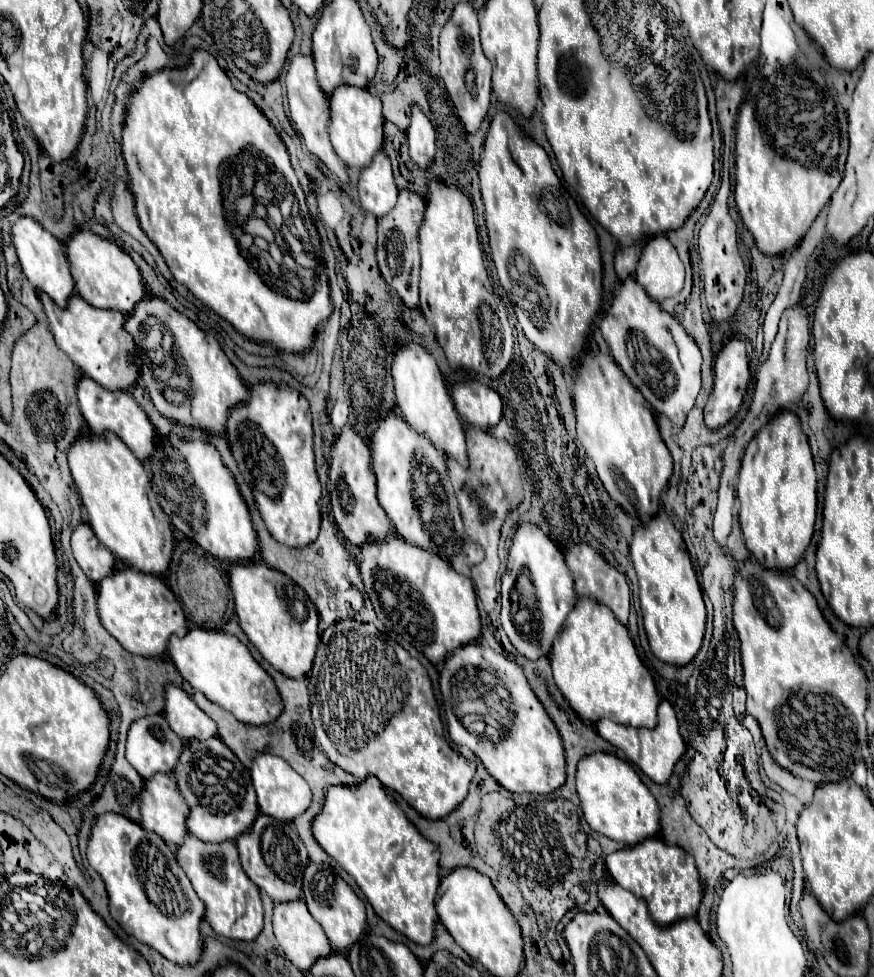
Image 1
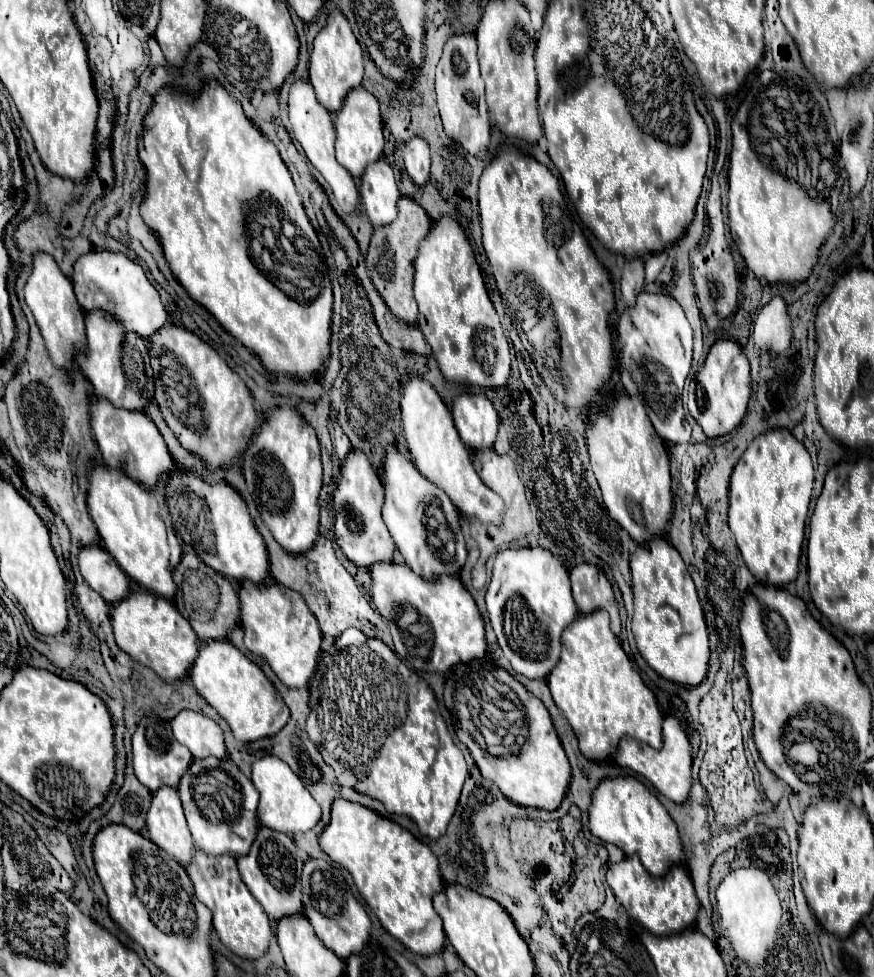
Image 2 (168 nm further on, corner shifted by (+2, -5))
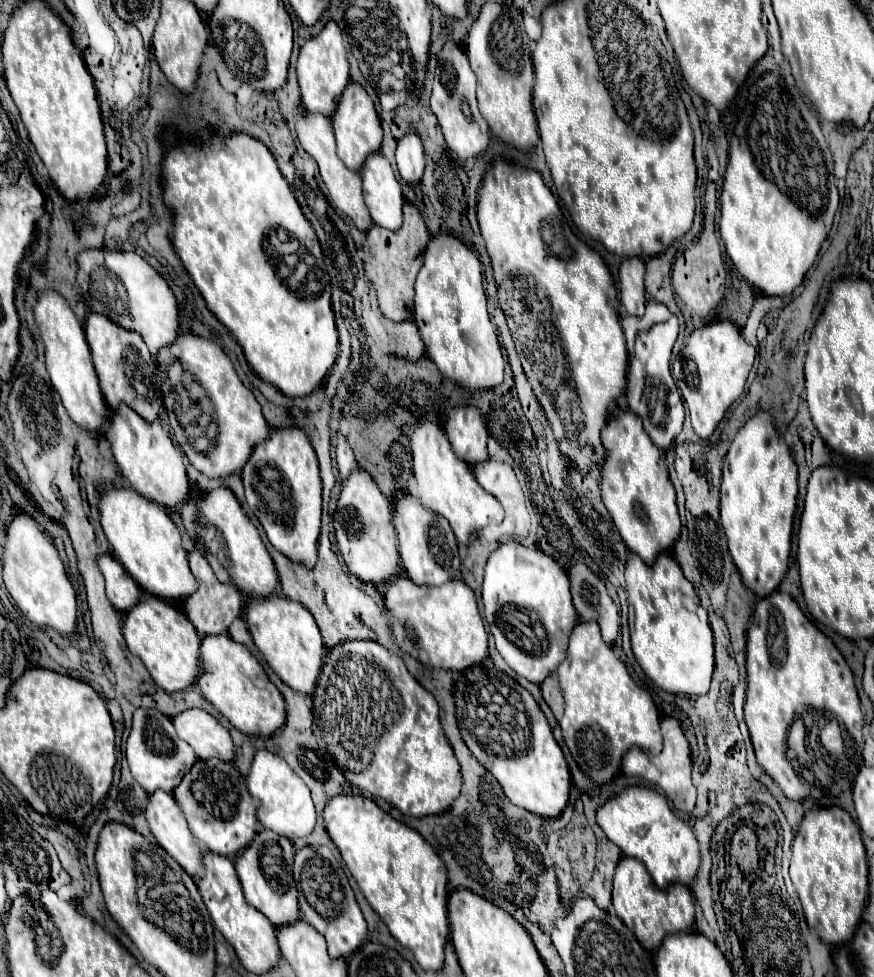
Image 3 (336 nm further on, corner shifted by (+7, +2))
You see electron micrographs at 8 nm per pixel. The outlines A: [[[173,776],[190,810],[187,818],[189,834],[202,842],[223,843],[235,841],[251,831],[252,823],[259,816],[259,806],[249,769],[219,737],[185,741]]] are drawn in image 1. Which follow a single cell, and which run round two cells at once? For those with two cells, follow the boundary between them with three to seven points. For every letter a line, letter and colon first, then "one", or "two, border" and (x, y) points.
A: one

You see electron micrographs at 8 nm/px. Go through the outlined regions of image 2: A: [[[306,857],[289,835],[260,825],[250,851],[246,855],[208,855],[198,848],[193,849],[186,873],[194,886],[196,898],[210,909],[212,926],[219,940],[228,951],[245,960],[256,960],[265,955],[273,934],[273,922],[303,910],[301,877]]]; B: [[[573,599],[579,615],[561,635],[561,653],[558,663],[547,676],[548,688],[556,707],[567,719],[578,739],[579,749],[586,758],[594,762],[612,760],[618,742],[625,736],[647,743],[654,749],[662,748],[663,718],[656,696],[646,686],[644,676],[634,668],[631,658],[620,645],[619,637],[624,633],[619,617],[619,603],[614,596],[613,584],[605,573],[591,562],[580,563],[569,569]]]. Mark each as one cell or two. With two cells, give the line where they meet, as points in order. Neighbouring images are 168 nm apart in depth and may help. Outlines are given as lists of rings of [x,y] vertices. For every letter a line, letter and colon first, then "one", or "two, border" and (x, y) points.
A: two, border (237, 858), (236, 868), (241, 880), (273, 921)
B: two, border (579, 614), (594, 611), (598, 607), (603, 608), (608, 613), (609, 628), (619, 636)

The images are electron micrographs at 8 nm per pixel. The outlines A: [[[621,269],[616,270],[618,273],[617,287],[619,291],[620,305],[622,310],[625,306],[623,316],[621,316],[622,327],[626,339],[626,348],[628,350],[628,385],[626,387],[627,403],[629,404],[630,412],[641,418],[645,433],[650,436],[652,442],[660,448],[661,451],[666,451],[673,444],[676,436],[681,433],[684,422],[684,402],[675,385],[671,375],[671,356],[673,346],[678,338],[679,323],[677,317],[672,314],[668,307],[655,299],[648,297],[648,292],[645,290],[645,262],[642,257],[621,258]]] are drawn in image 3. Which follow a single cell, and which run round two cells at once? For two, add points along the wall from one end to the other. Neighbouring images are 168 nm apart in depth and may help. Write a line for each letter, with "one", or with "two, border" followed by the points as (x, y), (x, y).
A: two, border (649, 298), (640, 316), (624, 314)

